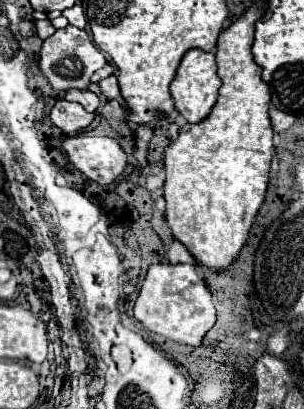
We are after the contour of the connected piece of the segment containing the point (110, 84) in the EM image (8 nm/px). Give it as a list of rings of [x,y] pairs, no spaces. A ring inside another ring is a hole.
[[[109,76],[109,78],[105,78],[105,80],[101,80],[99,82],[99,88],[101,88],[101,92],[103,92],[103,96],[107,96],[109,100],[119,100],[121,102],[121,106],[125,106],[125,102],[123,102],[123,96],[121,96],[121,90],[119,90],[119,84],[117,84],[117,78],[115,76]]]

